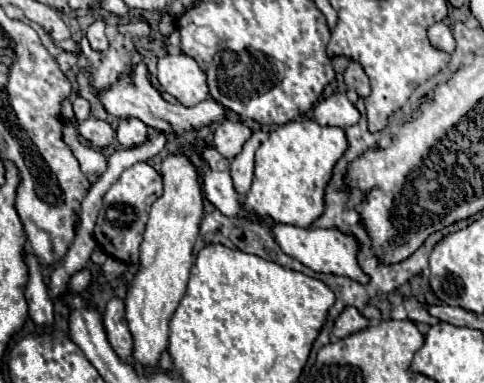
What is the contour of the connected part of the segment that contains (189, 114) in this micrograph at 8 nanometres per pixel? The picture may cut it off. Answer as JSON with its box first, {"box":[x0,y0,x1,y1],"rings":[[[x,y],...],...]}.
{"box":[100,62,226,134],"rings":[[[144,62],[134,64],[132,72],[134,74],[130,76],[130,70],[124,70],[118,76],[118,80],[116,80],[116,84],[112,88],[100,92],[100,102],[104,104],[104,108],[106,108],[108,114],[112,114],[116,118],[130,118],[130,116],[134,116],[134,118],[140,118],[142,122],[146,122],[148,126],[152,126],[156,130],[166,130],[166,126],[170,126],[170,130],[174,130],[174,134],[188,132],[192,128],[198,130],[204,124],[218,122],[218,120],[226,118],[226,110],[218,102],[214,102],[214,100],[204,100],[204,102],[200,102],[196,106],[190,106],[190,108],[186,108],[182,104],[170,106],[168,102],[164,102],[162,96],[160,96],[160,92],[150,84],[150,80],[148,80],[148,68],[146,68]]]}

